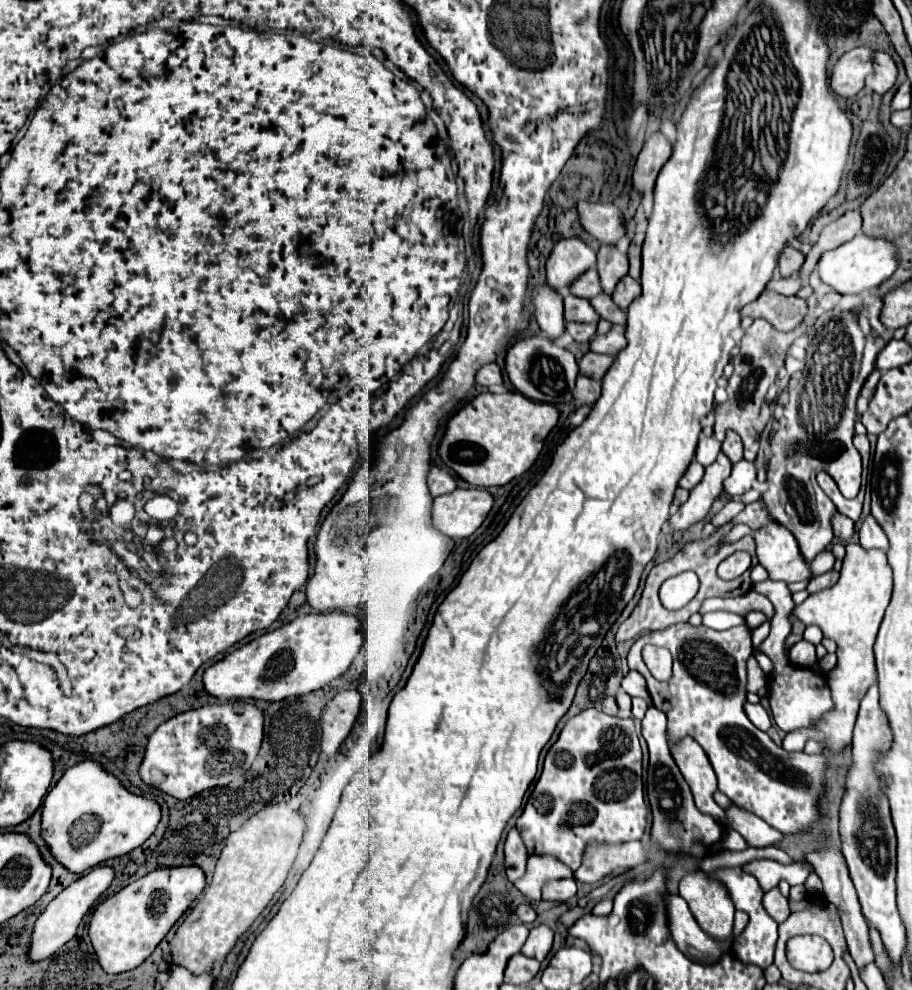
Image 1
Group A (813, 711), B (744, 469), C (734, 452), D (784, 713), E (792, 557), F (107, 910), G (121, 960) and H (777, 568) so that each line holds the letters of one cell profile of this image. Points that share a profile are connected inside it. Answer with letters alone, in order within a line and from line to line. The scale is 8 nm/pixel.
A D
B
C
E H
F G

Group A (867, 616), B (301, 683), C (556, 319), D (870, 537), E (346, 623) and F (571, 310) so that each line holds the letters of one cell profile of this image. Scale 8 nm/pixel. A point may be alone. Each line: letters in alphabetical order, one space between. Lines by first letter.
A
B E
C
D
F

